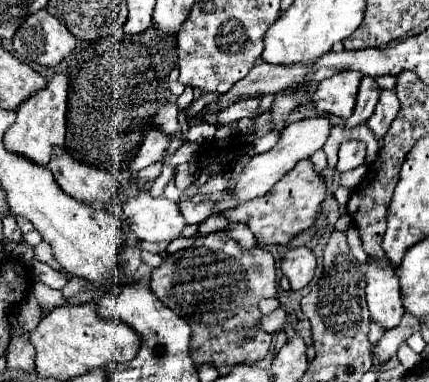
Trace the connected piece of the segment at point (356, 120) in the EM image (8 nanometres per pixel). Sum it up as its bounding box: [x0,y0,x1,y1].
[344,77,380,127]

